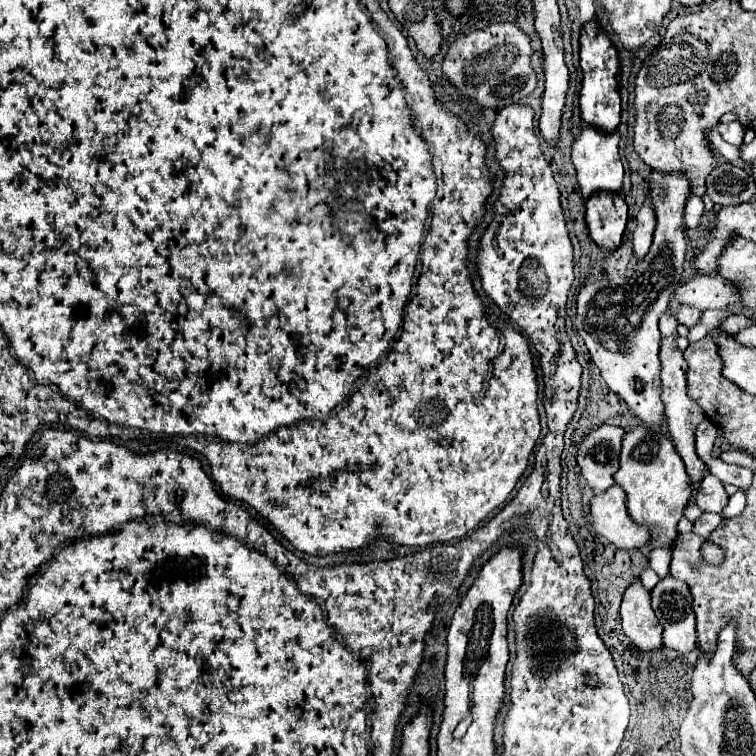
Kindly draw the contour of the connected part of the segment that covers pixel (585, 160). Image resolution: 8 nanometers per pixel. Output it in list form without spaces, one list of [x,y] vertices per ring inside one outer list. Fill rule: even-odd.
[[[583,126],[581,136],[573,142],[573,164],[577,170],[577,180],[583,192],[583,198],[587,200],[593,192],[607,190],[617,192],[623,182],[623,164],[619,156],[619,132],[601,132],[595,126]]]

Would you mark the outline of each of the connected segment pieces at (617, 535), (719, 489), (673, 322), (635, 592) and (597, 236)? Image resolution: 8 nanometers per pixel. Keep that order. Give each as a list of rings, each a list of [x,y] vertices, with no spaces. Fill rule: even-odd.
[[[611,486],[607,492],[591,500],[591,516],[595,532],[607,538],[617,548],[643,548],[649,544],[649,528],[637,526],[625,510],[625,490]]]
[[[705,476],[701,482],[701,488],[697,492],[697,506],[703,512],[721,512],[727,506],[727,492],[719,478]]]
[[[666,310],[659,320],[659,330],[661,336],[668,337],[676,332],[678,321],[674,316],[669,314],[669,311]]]
[[[635,580],[623,594],[621,602],[623,630],[639,650],[661,648],[661,624],[651,608],[651,594],[643,588],[641,580]]]
[[[597,194],[587,202],[587,226],[589,236],[597,246],[613,250],[621,244],[627,224],[627,202],[621,194]]]

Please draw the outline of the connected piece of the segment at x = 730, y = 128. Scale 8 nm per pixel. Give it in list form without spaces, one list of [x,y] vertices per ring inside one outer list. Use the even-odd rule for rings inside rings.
[[[729,122],[729,124],[719,124],[717,132],[721,134],[721,138],[729,144],[741,146],[743,144],[743,134],[745,134],[745,126],[741,122]]]

